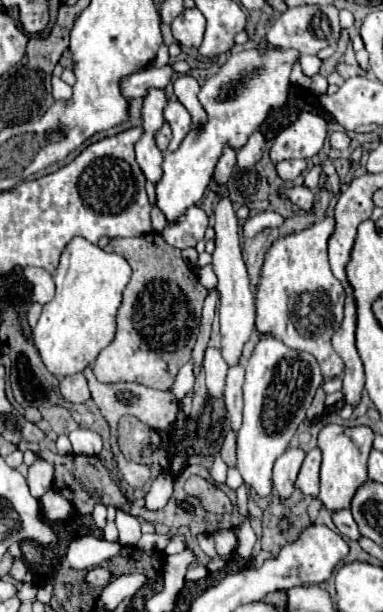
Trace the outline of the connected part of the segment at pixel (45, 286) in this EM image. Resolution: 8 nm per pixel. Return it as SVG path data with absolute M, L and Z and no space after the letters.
M25 267L23 275L33 285L33 299L37 303L45 305L45 303L49 303L53 299L55 283L53 283L51 273L47 273L45 269L39 269L39 267Z

